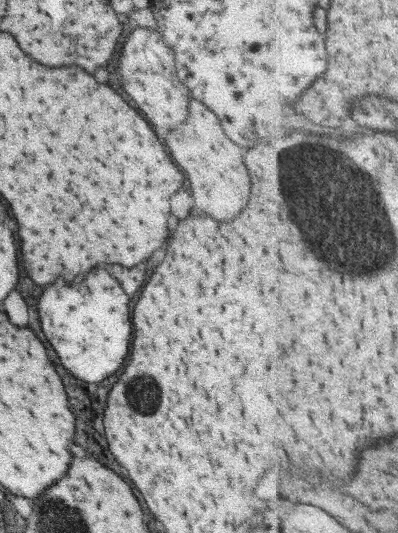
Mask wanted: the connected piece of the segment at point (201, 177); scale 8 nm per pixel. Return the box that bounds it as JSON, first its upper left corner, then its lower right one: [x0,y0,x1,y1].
[166,98,250,220]

